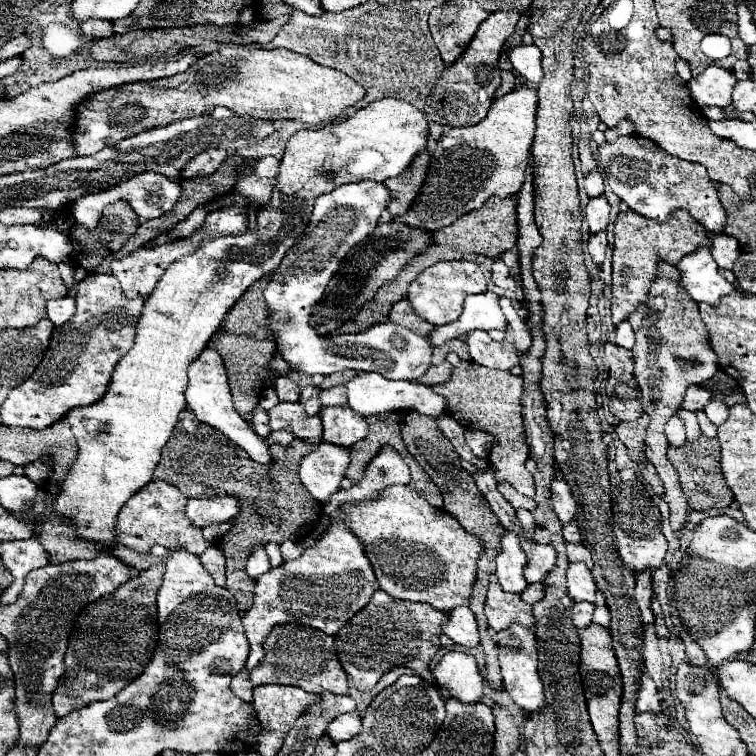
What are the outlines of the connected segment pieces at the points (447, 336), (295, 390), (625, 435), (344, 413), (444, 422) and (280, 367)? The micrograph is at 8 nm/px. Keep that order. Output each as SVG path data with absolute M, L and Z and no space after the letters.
M480 293L480 295L470 295L464 301L464 311L460 315L460 319L456 323L444 325L444 327L436 327L426 339L436 347L442 345L446 341L452 341L460 335L466 335L474 329L500 329L506 331L508 329L508 321L506 315L502 313L502 307L498 305L498 295L496 293Z
M278 377L276 381L276 395L280 401L298 401L300 397L300 385L296 381L292 381L290 377Z
M644 413L640 419L636 421L624 421L618 423L616 427L616 435L620 437L620 441L626 445L628 455L632 461L636 461L640 467L646 465L646 453L644 453L644 445L646 445L646 425L648 425L648 415Z
M326 407L320 411L324 423L324 441L340 447L352 447L366 435L366 421L350 407Z
M448 415L436 417L434 421L438 423L438 429L452 441L454 449L458 451L458 455L460 455L462 459L466 459L466 461L472 463L472 461L474 461L474 455L470 453L470 447L468 447L466 441L464 441L464 429L462 429L452 417L448 417Z
M276 353L276 355L274 355L274 359L266 365L266 369L268 369L268 371L276 371L278 375L286 375L286 373L290 371L290 367L286 365L286 361L284 361L278 353Z

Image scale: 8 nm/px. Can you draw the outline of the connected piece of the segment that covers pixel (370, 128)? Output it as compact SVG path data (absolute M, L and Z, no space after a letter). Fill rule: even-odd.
M378 99L340 123L326 125L322 129L302 129L286 143L286 153L280 163L278 183L274 187L272 199L256 213L258 229L246 231L242 235L226 235L202 241L196 253L184 257L182 261L174 261L166 269L156 289L148 297L142 317L138 319L134 347L126 353L126 357L118 361L112 373L110 389L106 389L104 397L94 405L72 409L66 415L80 451L74 467L64 479L64 485L60 489L62 495L56 499L56 509L62 517L78 525L80 537L102 541L108 547L114 545L114 525L120 507L128 501L130 495L152 481L152 473L160 461L160 451L168 443L180 411L186 407L184 391L188 387L186 371L190 363L194 357L198 357L198 353L202 353L210 337L220 327L228 309L244 295L244 291L264 275L270 275L280 265L286 251L306 229L318 195L330 193L338 185L356 183L362 179L384 183L390 177L400 177L412 165L416 153L426 151L426 147L428 121L412 103L400 99Z

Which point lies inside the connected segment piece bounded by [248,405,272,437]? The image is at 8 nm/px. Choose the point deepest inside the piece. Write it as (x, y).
(259, 421)

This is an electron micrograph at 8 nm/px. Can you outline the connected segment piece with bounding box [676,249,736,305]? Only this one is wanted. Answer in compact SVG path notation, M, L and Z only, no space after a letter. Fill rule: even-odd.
M706 249L690 253L676 267L680 271L682 287L696 303L718 305L722 297L736 291L736 287L718 273L718 265Z

